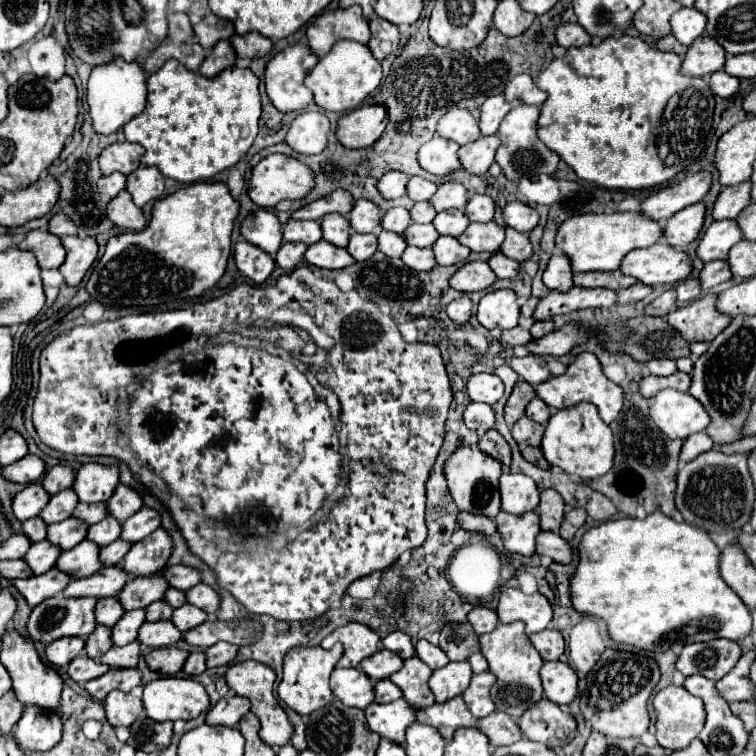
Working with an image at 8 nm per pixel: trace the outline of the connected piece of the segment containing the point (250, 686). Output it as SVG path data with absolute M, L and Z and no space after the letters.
M239 662L239 664L233 664L229 668L229 672L225 674L227 678L227 684L229 688L239 694L239 696L247 696L251 700L251 712L259 718L261 722L261 730L259 730L259 736L261 740L271 746L271 748L281 748L285 744L289 744L291 736L293 736L293 726L287 718L287 714L283 712L283 708L279 706L275 694L273 694L273 684L275 684L275 670L271 670L269 666L261 664L261 662Z

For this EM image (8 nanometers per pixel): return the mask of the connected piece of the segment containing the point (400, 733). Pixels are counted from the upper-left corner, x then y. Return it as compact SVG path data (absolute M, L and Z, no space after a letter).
M395 700L389 704L369 704L365 708L367 724L381 738L387 738L395 744L405 744L405 728L415 722L415 710L403 700Z

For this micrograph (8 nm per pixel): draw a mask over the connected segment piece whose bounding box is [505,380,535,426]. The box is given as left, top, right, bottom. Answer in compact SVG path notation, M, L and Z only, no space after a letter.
M519 380L515 384L515 388L513 388L513 392L511 392L511 396L509 396L507 404L505 404L505 422L509 426L513 426L525 414L525 408L527 408L527 404L529 404L529 400L533 396L535 396L533 386L529 386L523 380Z

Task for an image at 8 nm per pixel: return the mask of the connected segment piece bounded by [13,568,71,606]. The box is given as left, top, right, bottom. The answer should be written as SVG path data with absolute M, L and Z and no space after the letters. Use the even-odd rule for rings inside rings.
M51 568L49 572L41 576L31 576L31 578L19 578L13 580L15 588L25 596L29 606L37 606L43 600L63 592L63 588L71 582L71 576L61 572L59 568Z

